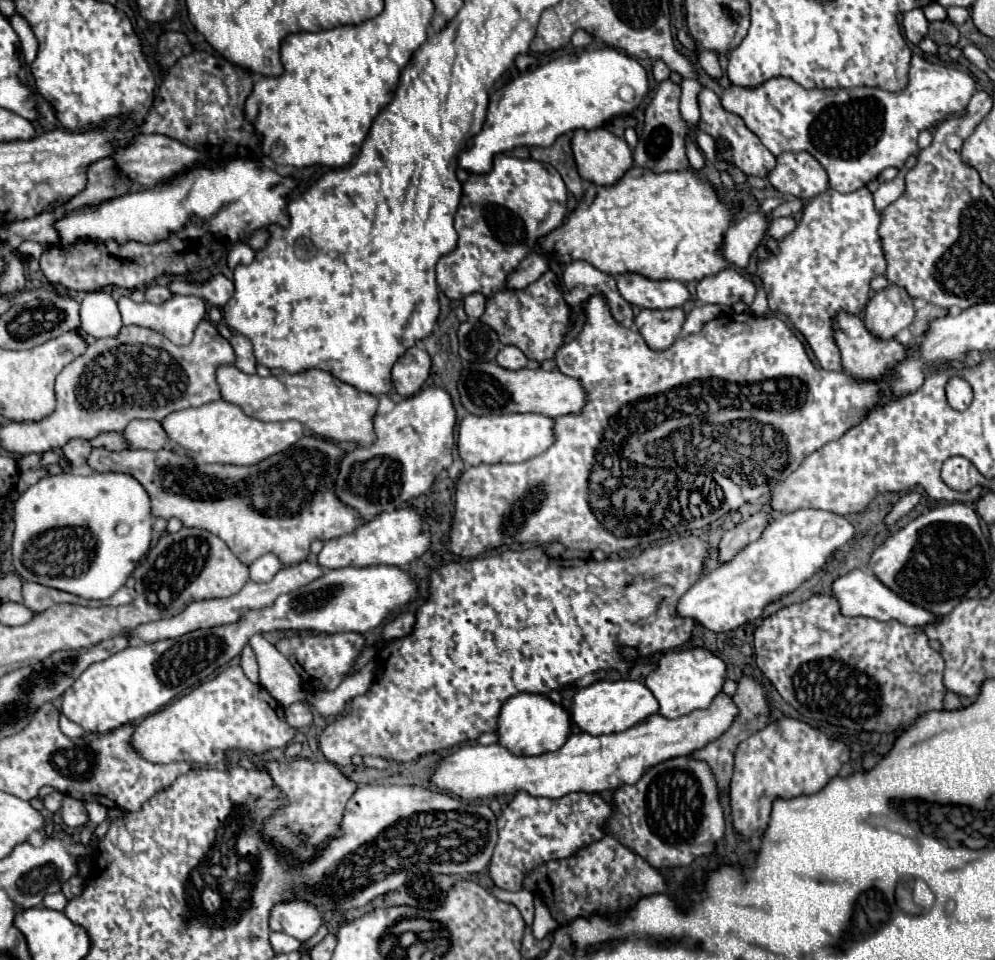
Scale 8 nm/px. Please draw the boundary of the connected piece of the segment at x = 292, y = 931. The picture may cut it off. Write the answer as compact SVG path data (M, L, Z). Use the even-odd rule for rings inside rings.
M299 900L283 902L273 906L269 924L271 924L271 930L285 932L297 938L299 942L305 942L323 924L323 914L307 902L299 902Z

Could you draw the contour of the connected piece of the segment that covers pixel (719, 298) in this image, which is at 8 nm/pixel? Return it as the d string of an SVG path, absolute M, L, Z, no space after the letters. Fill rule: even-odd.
M727 267L718 274L699 280L697 296L703 304L751 304L755 298L755 284L742 277L735 268Z

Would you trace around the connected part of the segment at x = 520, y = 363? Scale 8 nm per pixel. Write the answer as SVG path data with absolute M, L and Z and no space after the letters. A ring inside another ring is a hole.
M503 346L497 354L497 364L505 370L521 370L527 366L527 356L517 346Z

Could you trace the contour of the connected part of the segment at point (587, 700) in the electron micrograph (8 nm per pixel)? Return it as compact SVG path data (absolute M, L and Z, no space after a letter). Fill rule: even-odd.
M617 680L617 682L595 682L587 688L577 690L577 694L573 696L571 702L571 720L573 724L577 724L583 732L587 734L613 734L613 732L623 732L639 722L643 722L645 718L649 718L651 714L655 714L659 710L659 704L655 700L655 696L647 690L645 684L635 682L635 680Z

